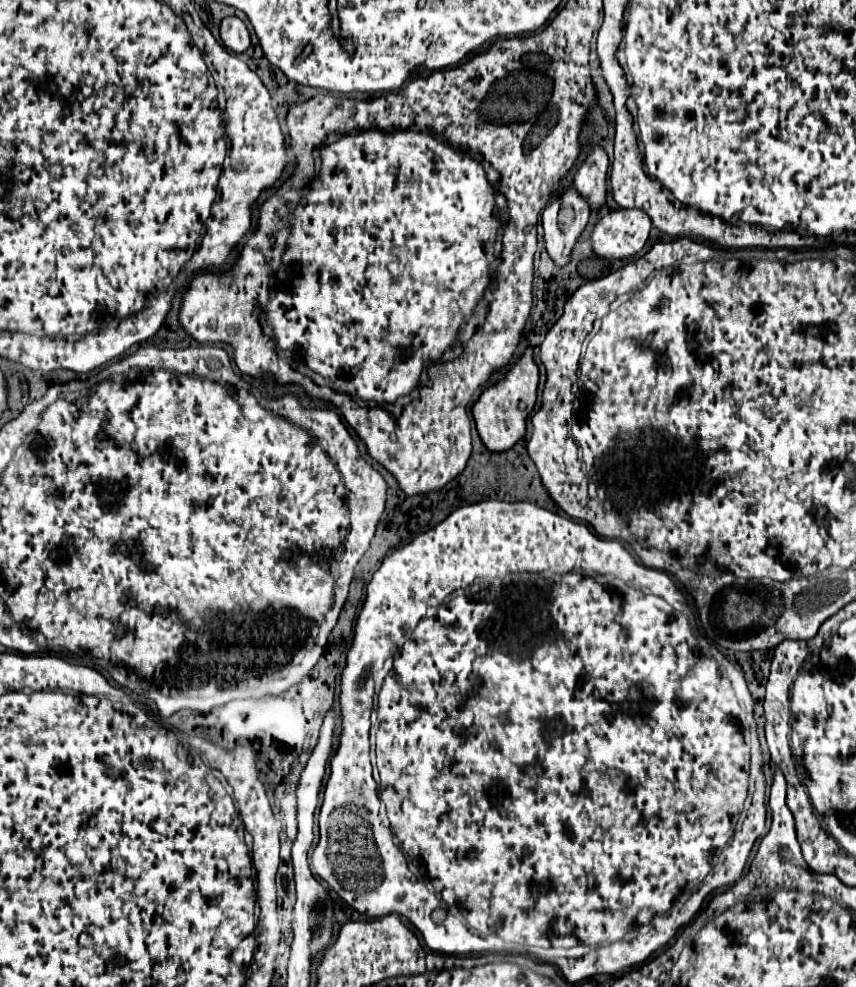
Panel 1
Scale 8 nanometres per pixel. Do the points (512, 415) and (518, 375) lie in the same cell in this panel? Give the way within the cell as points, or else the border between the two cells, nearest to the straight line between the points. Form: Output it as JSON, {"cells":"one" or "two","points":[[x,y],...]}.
{"cells":"one","points":[[515,395]]}

